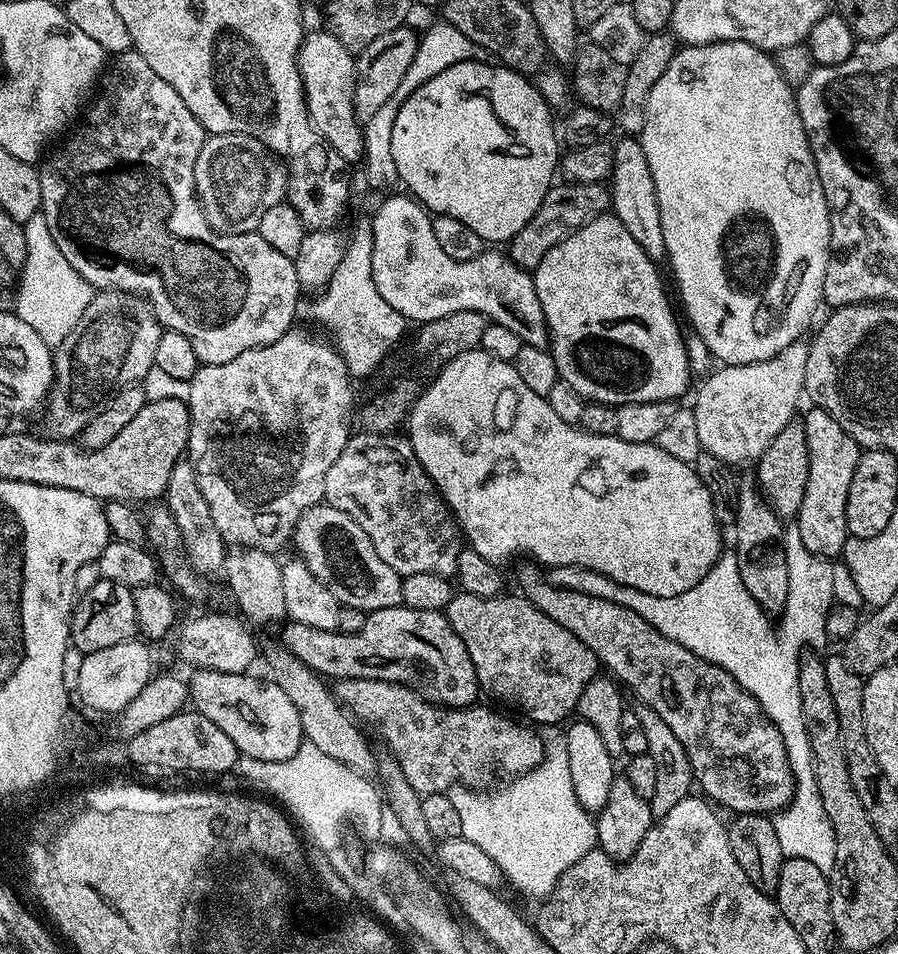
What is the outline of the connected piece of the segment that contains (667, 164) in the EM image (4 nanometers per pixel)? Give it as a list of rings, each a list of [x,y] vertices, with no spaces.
[[[727,40],[681,47],[670,66],[666,66],[662,78],[654,82],[654,90],[650,90],[646,126],[638,139],[644,145],[646,162],[650,162],[650,174],[658,194],[658,210],[662,214],[662,238],[666,238],[666,260],[672,264],[672,276],[680,287],[684,312],[692,323],[691,331],[706,342],[721,365],[757,364],[797,343],[803,337],[800,335],[811,326],[816,311],[822,308],[828,259],[832,256],[832,212],[828,209],[824,181],[818,174],[812,144],[796,105],[796,93],[793,85],[781,74],[775,59],[763,48],[755,48],[746,42]]]

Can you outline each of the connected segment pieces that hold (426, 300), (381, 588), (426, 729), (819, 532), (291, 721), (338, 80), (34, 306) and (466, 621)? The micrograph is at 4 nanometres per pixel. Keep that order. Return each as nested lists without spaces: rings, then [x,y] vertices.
[[[385,195],[384,201],[371,213],[373,220],[373,280],[378,293],[394,306],[408,322],[420,320],[427,322],[446,318],[446,314],[454,314],[458,310],[474,310],[482,314],[491,323],[506,326],[516,334],[522,344],[548,348],[550,333],[546,314],[542,314],[542,302],[538,302],[538,294],[534,290],[534,282],[527,271],[519,268],[515,262],[508,259],[503,251],[485,250],[482,255],[473,260],[455,260],[438,246],[438,238],[434,238],[430,213],[419,200],[411,195]]]
[[[327,502],[315,504],[298,518],[291,543],[296,544],[299,559],[336,595],[345,609],[361,608],[367,614],[379,608],[399,608],[402,604],[402,577],[378,558],[374,542],[366,538],[366,530]]]
[[[366,678],[335,681],[334,695],[341,705],[350,709],[351,715],[361,725],[369,724],[384,739],[384,744],[388,747],[385,748],[387,755],[393,756],[398,766],[402,766],[406,782],[410,782],[410,786],[414,786],[414,790],[421,794],[447,793],[456,785],[467,786],[474,790],[488,783],[495,772],[505,772],[508,778],[515,778],[531,768],[536,768],[544,761],[544,742],[541,733],[535,727],[527,723],[511,724],[506,717],[499,716],[488,708],[480,708],[481,706],[446,708],[439,704],[431,704],[417,692],[401,684]]]
[[[815,406],[809,407],[809,409],[809,412],[802,417],[802,423],[806,434],[808,457],[810,458],[810,474],[806,478],[806,494],[802,498],[800,512],[794,517],[794,524],[800,531],[797,532],[798,538],[802,542],[802,546],[806,546],[806,550],[825,558],[839,557],[849,538],[848,523],[846,522],[846,498],[850,494],[850,478],[854,478],[858,445],[855,438],[826,410]]]
[[[204,668],[195,669],[192,674],[192,677],[187,677],[186,683],[195,711],[210,718],[210,722],[214,722],[218,730],[223,730],[230,737],[230,742],[234,742],[241,756],[258,758],[262,762],[282,762],[298,754],[300,745],[305,743],[300,715],[294,702],[286,698],[284,691],[275,682],[269,682],[267,679],[255,680],[252,674],[220,673],[218,670]]]
[[[327,30],[309,31],[296,59],[304,83],[304,104],[308,108],[308,117],[330,145],[331,151],[344,162],[359,161],[364,155],[362,124],[356,120],[354,110],[356,59],[348,47]]]
[[[37,214],[24,225],[26,234],[26,262],[22,269],[24,281],[18,284],[15,313],[50,346],[64,344],[71,332],[81,327],[80,319],[85,319],[89,306],[94,302],[94,289],[91,284],[66,262],[66,254],[58,250],[54,243],[54,234],[46,226],[43,214]]]
[[[457,591],[446,609],[448,621],[454,634],[462,638],[462,646],[466,646],[470,662],[474,662],[476,683],[483,691],[485,688],[490,695],[521,708],[533,725],[563,725],[576,712],[582,690],[597,675],[596,655],[581,640],[574,638],[570,630],[558,626],[554,618],[546,618],[546,614],[542,614],[542,610],[534,607],[523,595],[515,595],[476,597],[474,594]]]

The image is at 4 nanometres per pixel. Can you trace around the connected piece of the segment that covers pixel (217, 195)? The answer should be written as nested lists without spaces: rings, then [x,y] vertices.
[[[222,132],[207,137],[198,150],[198,160],[194,162],[194,186],[196,197],[200,199],[206,222],[216,232],[242,234],[257,231],[262,222],[262,214],[270,206],[281,203],[288,191],[288,170],[283,160],[267,148],[257,136],[247,136],[241,132]]]

